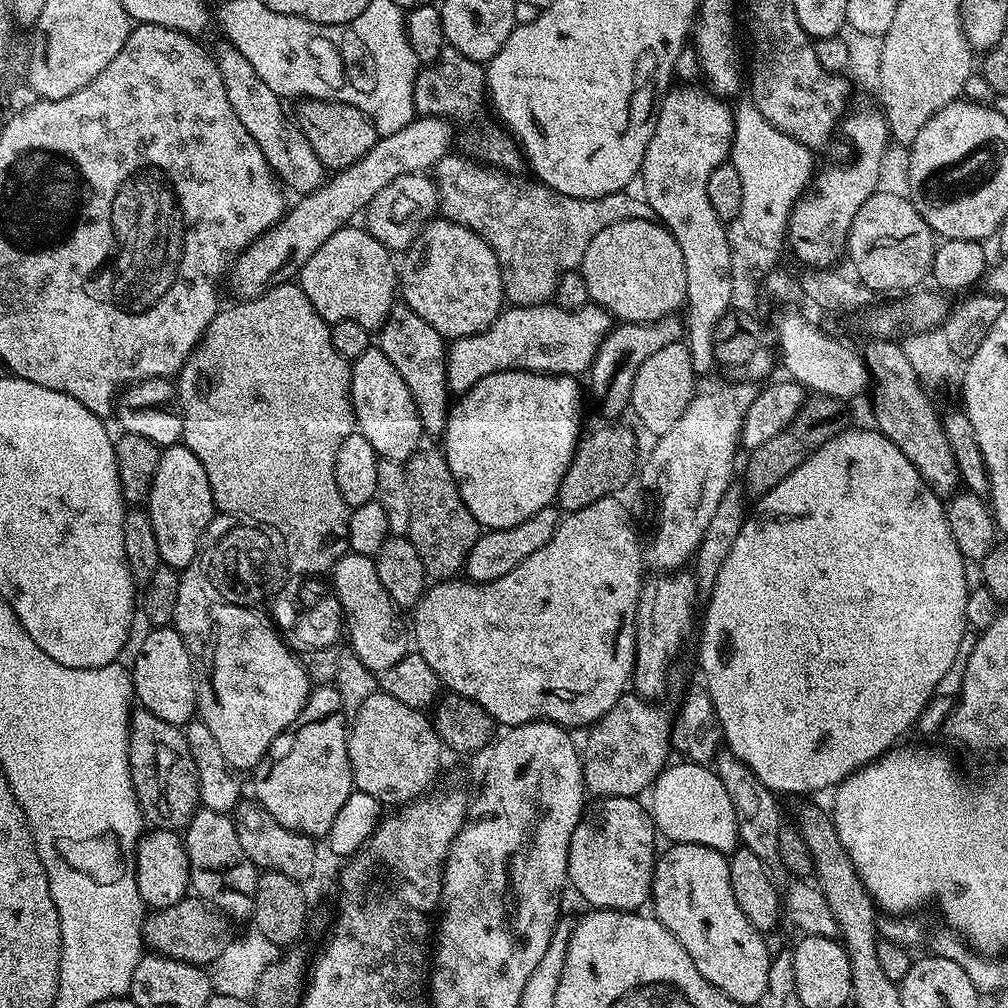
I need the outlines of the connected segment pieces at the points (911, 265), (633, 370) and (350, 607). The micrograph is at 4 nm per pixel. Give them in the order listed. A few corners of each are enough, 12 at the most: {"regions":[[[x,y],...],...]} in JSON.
{"regions":[[[907,195],[854,214],[846,260],[873,294],[919,289],[936,233]],[[679,315],[620,322],[600,344],[586,392],[612,422],[631,405],[634,374],[681,343]],[[347,551],[331,570],[347,647],[390,670],[410,640],[373,557]]]}

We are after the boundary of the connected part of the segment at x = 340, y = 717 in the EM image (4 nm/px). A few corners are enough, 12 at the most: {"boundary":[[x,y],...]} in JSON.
{"boundary":[[311,689],[252,776],[286,830],[327,837],[354,791],[344,703]]}

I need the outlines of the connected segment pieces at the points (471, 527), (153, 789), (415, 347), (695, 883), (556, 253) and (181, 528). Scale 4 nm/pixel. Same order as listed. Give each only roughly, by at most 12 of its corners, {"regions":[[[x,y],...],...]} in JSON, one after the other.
{"regions":[[[443,451],[403,461],[408,541],[425,577],[463,569],[480,523]],[[137,707],[128,761],[140,813],[180,832],[201,803],[183,731]],[[407,304],[392,305],[378,347],[425,433],[450,411],[445,337]],[[672,844],[656,919],[737,1006],[759,1005],[773,953],[730,890],[729,857]],[[463,154],[434,169],[443,219],[492,247],[512,306],[549,303],[628,190],[570,198]],[[183,443],[161,451],[146,511],[161,561],[190,566],[216,503]]]}

